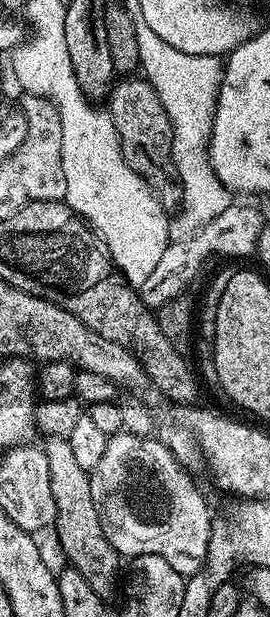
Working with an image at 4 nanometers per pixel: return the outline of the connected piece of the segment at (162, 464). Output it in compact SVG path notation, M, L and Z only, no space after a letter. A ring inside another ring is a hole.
M120 431L105 441L103 458L91 470L91 498L97 507L105 537L111 546L123 558L155 554L167 558L175 570L183 577L194 576L206 567L205 559L209 556L209 539L213 536L213 520L209 517L209 508L197 488L185 477L182 467L160 439L148 436L136 436L127 431Z

